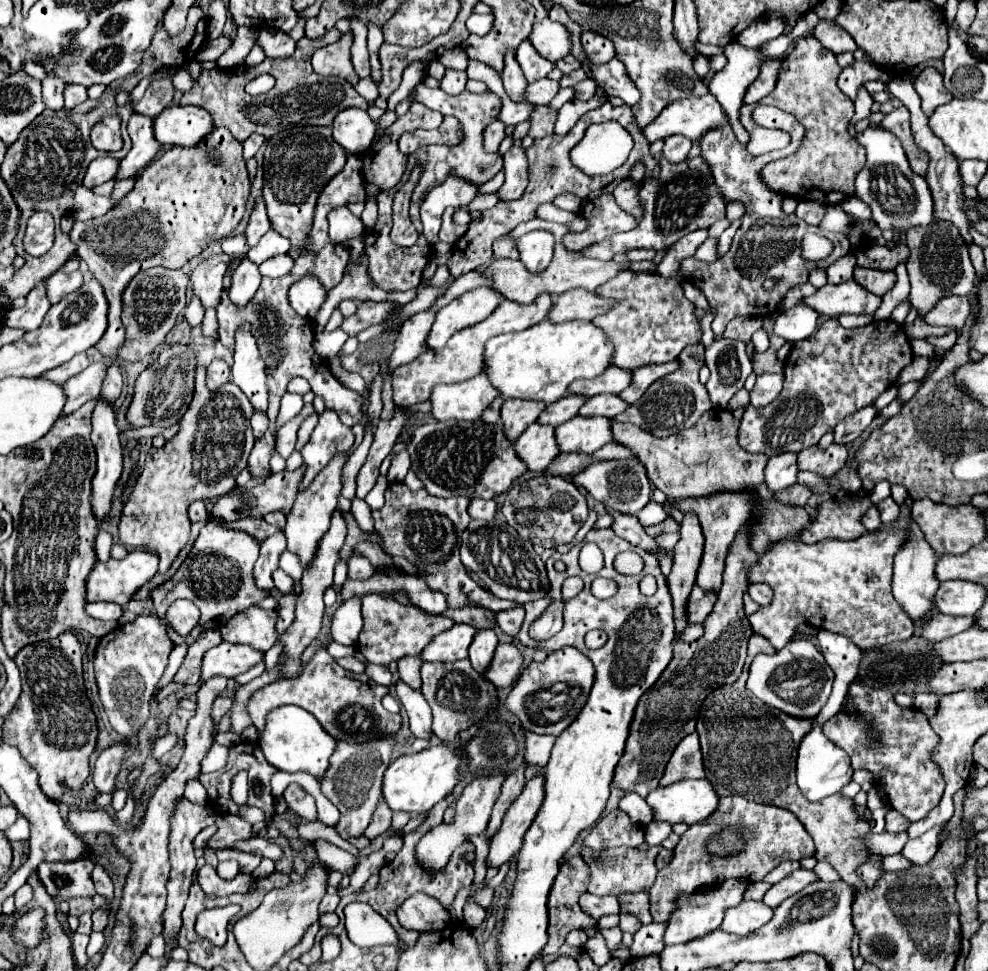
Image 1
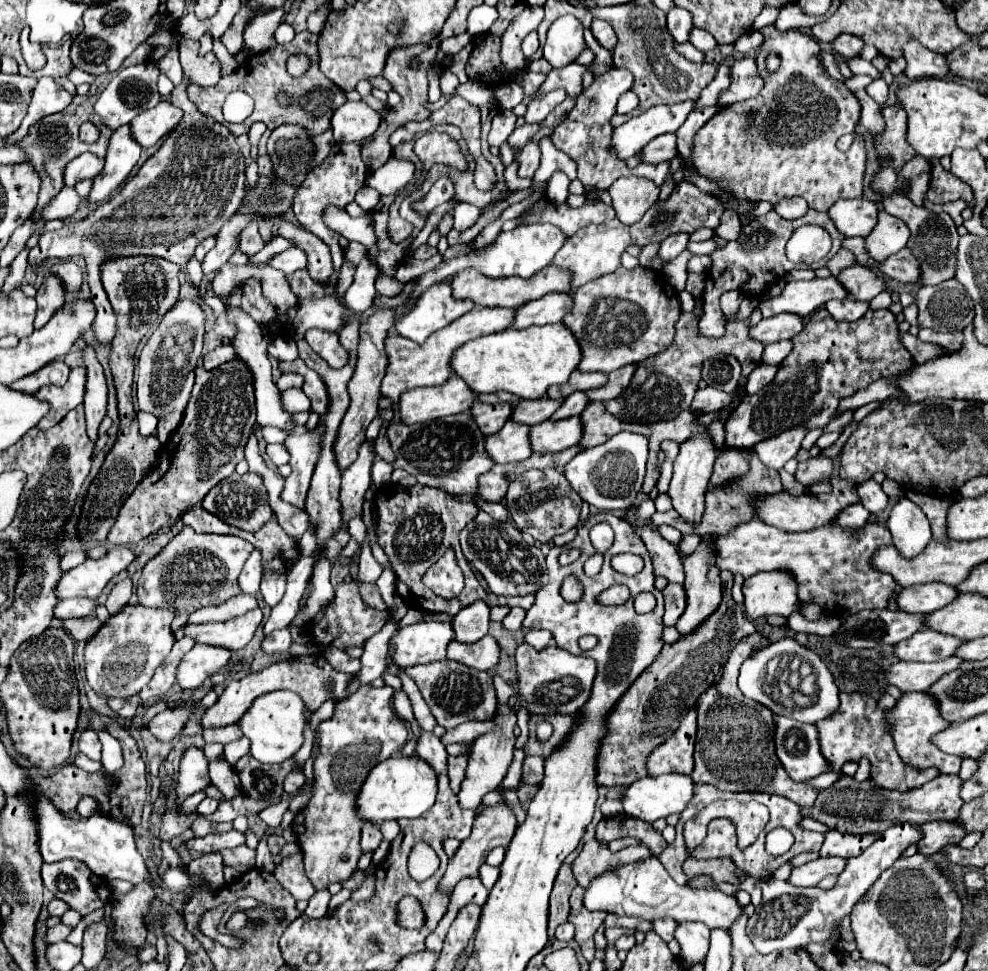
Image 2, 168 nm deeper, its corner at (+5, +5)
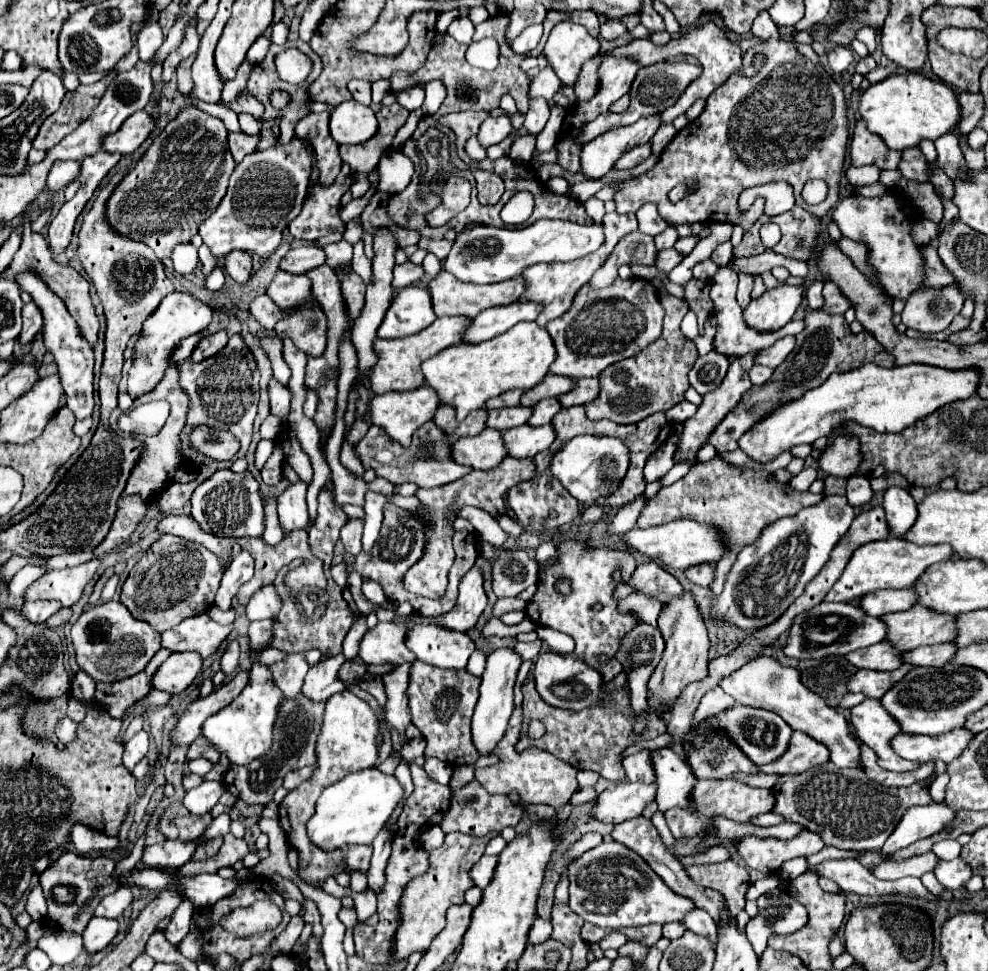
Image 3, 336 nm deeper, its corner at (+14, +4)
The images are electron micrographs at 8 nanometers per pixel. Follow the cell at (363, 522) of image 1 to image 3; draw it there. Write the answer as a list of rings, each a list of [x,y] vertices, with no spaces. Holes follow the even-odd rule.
[[[363,579],[362,592],[373,604],[383,604],[385,602],[385,594],[381,592],[381,586],[372,580]]]

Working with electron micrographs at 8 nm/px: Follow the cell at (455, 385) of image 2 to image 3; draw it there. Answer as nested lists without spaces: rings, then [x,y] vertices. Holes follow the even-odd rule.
[[[425,386],[411,392],[389,392],[373,396],[369,402],[371,424],[381,426],[387,436],[405,446],[413,432],[433,418],[437,408],[437,396],[433,396],[433,390]]]

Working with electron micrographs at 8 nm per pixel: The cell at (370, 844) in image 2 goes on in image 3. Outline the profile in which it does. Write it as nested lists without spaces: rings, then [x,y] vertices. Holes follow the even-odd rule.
[[[353,846],[345,848],[345,864],[349,872],[361,872],[367,874],[371,860],[371,846]]]

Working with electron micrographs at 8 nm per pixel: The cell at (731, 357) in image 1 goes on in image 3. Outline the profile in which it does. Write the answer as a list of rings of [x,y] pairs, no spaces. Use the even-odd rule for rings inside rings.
[[[709,352],[707,356],[695,362],[693,370],[689,372],[689,384],[701,396],[705,396],[707,392],[715,390],[721,384],[721,380],[727,374],[727,368],[729,368],[729,358],[717,356],[717,352]]]

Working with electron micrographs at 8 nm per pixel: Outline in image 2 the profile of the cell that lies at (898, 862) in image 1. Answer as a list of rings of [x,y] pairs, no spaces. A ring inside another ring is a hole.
[[[928,821],[922,825],[922,833],[917,848],[924,856],[934,855],[946,845],[958,845],[968,835],[956,821]]]

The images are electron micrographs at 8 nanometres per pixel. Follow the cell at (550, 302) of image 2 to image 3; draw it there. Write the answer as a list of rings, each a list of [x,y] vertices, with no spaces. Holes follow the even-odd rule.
[[[519,302],[507,304],[501,308],[487,308],[485,312],[477,314],[463,332],[463,342],[477,344],[489,338],[495,338],[497,334],[513,328],[517,322],[535,320],[537,312],[541,312],[539,304],[533,302]]]

